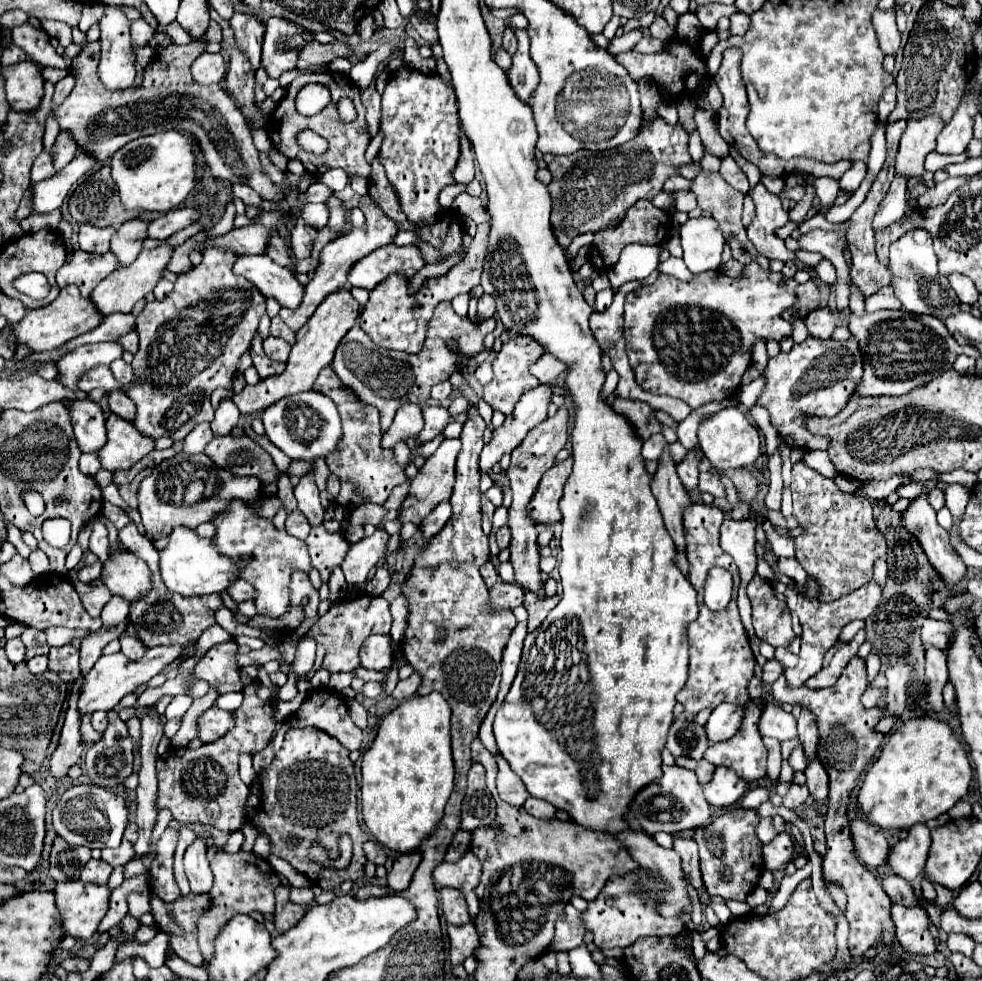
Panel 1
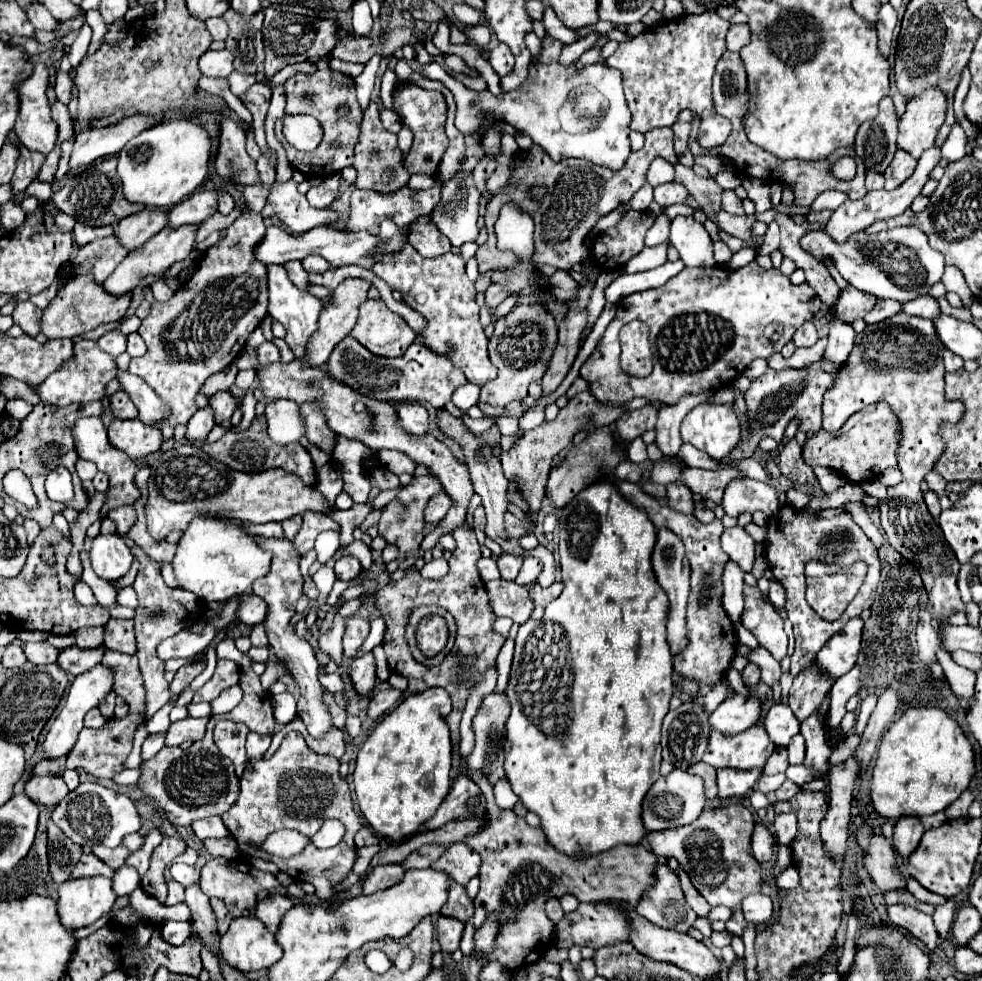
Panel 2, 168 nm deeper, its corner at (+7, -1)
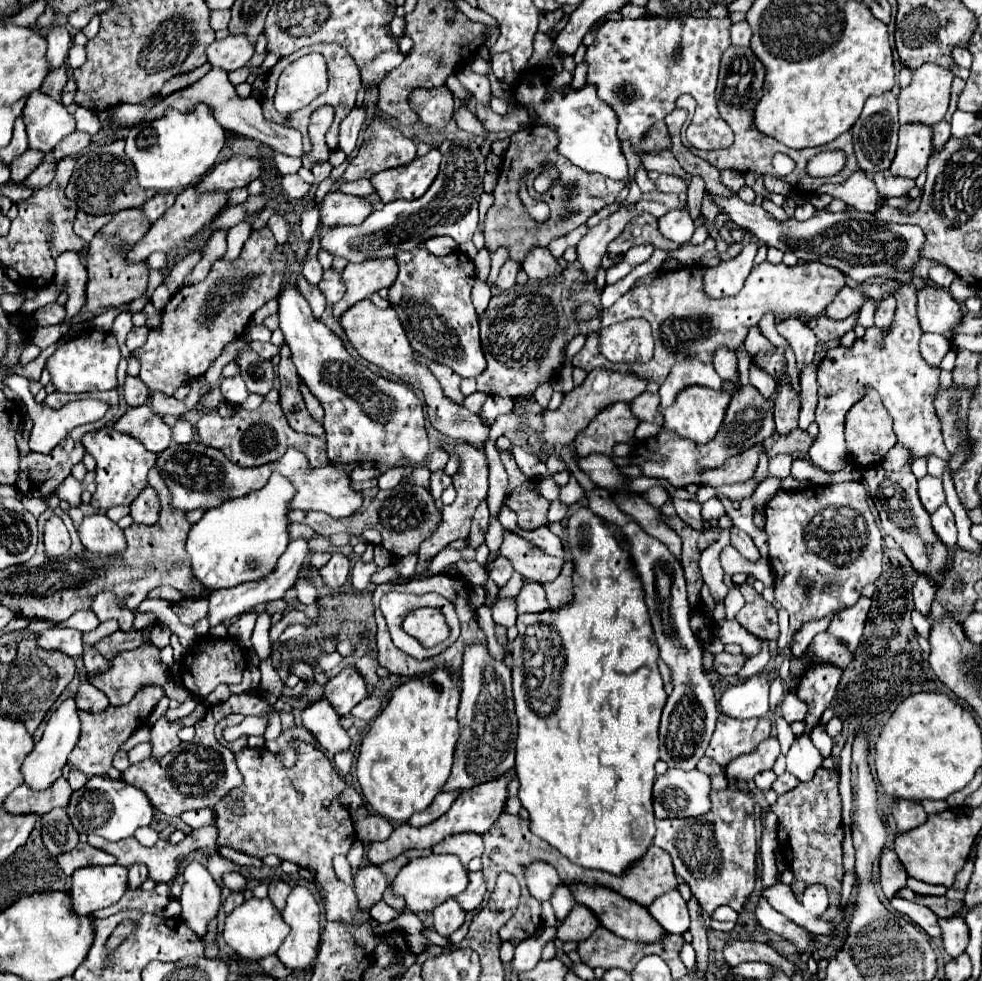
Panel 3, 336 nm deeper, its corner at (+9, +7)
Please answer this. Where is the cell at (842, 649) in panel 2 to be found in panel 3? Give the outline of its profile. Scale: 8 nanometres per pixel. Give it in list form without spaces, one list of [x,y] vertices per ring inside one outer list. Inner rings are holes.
[[[861,597],[853,607],[843,609],[829,625],[827,633],[835,635],[837,639],[841,639],[851,651],[857,649],[865,621],[867,621],[867,613],[871,607],[871,599],[869,597]]]

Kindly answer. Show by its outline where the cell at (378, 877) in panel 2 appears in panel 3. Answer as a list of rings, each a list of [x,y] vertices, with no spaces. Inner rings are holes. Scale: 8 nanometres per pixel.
[[[377,865],[361,867],[353,881],[353,889],[357,895],[357,909],[369,911],[375,903],[381,901],[385,887],[387,887],[387,877],[381,873]]]

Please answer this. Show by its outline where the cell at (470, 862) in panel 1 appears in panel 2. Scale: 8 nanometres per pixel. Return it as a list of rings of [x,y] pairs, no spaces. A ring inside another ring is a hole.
[[[453,843],[447,847],[443,857],[431,865],[435,871],[447,873],[459,885],[467,885],[479,873],[481,857],[465,843]]]

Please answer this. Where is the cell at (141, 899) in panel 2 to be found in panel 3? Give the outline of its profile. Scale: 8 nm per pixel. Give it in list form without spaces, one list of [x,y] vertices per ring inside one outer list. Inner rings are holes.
[[[187,863],[185,869],[185,887],[181,895],[181,919],[183,923],[195,931],[195,935],[205,935],[209,919],[215,919],[221,907],[221,887],[211,879],[209,871],[197,863]]]

